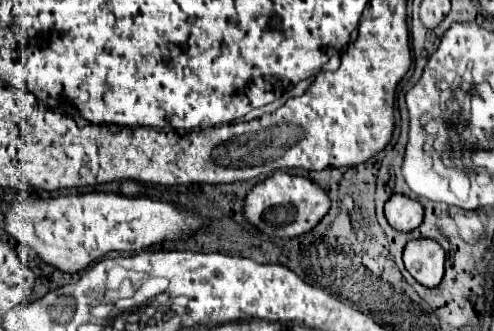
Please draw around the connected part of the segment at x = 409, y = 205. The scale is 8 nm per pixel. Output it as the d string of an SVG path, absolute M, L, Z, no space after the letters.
M392 194L386 202L386 218L390 226L398 228L400 232L408 232L420 226L424 218L424 206L404 194Z

